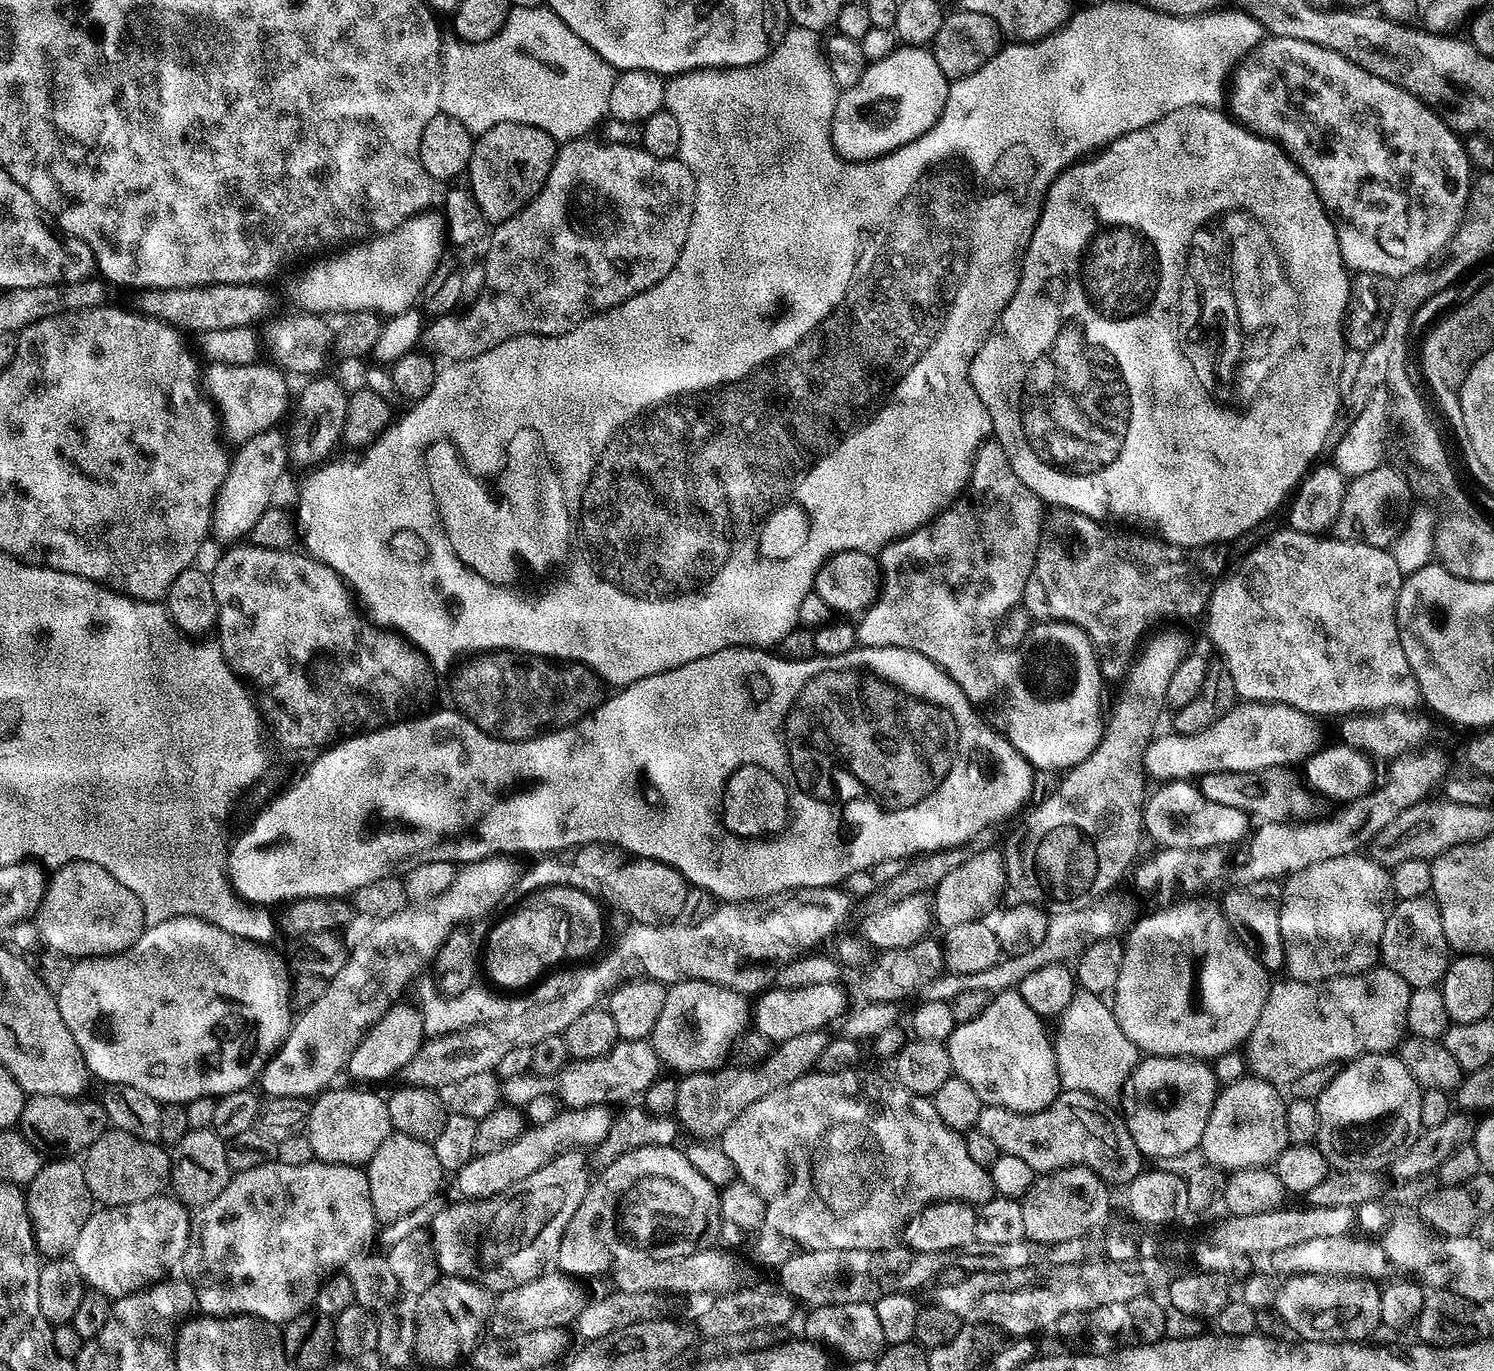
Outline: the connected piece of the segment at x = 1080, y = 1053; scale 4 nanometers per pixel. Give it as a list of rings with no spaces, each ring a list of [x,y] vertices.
[[[1083,990],[1077,991],[1054,1028],[1054,1047],[1060,1086],[1066,1092],[1089,1092],[1094,1098],[1116,1102],[1124,1084],[1142,1059],[1140,1049],[1122,1034],[1107,999]]]

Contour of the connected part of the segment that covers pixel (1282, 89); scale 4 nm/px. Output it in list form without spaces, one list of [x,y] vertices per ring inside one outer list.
[[[1282,36],[1272,43],[1276,44],[1270,45],[1269,48],[1267,48],[1267,46],[1261,47],[1259,51],[1257,51],[1255,55],[1253,55],[1251,59],[1249,59],[1247,63],[1245,63],[1243,67],[1235,73],[1234,88],[1236,84],[1236,93],[1234,93],[1233,96],[1231,93],[1230,96],[1230,104],[1232,100],[1232,108],[1230,107],[1231,115],[1235,117],[1235,119],[1239,120],[1245,127],[1251,128],[1253,131],[1260,133],[1261,136],[1267,136],[1269,140],[1275,140],[1277,144],[1279,144],[1290,156],[1292,156],[1296,164],[1299,165],[1305,173],[1307,173],[1312,184],[1315,186],[1315,189],[1318,190],[1324,205],[1327,206],[1328,211],[1332,213],[1336,221],[1336,233],[1338,234],[1339,246],[1342,250],[1344,264],[1347,265],[1353,273],[1369,272],[1370,274],[1382,274],[1383,276],[1399,278],[1405,276],[1406,274],[1410,274],[1411,272],[1416,272],[1420,268],[1428,267],[1429,264],[1433,263],[1433,261],[1439,257],[1440,251],[1442,251],[1442,249],[1450,242],[1452,235],[1460,229],[1460,223],[1463,222],[1464,214],[1468,210],[1468,198],[1472,195],[1472,187],[1474,185],[1474,169],[1468,159],[1468,151],[1464,148],[1464,140],[1461,139],[1457,133],[1453,132],[1452,127],[1450,127],[1449,124],[1434,111],[1434,109],[1430,106],[1426,106],[1414,94],[1410,94],[1406,90],[1402,90],[1398,86],[1394,86],[1390,82],[1386,82],[1386,78],[1378,78],[1378,74],[1370,74],[1370,70],[1362,70],[1362,66],[1358,66],[1354,62],[1350,62],[1350,58],[1346,58],[1342,54],[1338,54],[1326,46],[1318,46],[1312,42],[1302,42],[1298,38],[1286,38],[1285,36]]]

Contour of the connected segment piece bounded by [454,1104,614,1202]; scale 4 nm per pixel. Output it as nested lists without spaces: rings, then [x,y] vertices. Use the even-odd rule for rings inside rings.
[[[602,1104],[589,1108],[564,1108],[557,1111],[550,1122],[525,1127],[524,1133],[514,1138],[514,1142],[502,1146],[500,1150],[490,1150],[490,1154],[475,1155],[470,1162],[457,1169],[454,1173],[456,1192],[460,1195],[457,1197],[461,1201],[471,1202],[497,1196],[522,1182],[522,1178],[530,1178],[530,1174],[534,1174],[534,1170],[543,1164],[557,1159],[563,1153],[560,1152],[563,1148],[576,1148],[579,1144],[600,1144],[610,1130],[613,1115],[613,1109]]]

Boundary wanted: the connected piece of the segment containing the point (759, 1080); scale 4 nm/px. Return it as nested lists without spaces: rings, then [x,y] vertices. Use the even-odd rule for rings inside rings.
[[[824,1030],[810,1034],[798,1034],[798,1038],[779,1041],[755,1066],[729,1066],[730,1068],[721,1066],[711,1070],[703,1070],[704,1072],[692,1070],[681,1075],[676,1086],[678,1098],[674,1109],[675,1119],[683,1129],[685,1127],[688,1130],[689,1137],[706,1141],[718,1138],[724,1133],[726,1126],[730,1126],[730,1122],[734,1122],[734,1118],[738,1118],[738,1114],[742,1114],[742,1110],[746,1110],[746,1106],[754,1106],[754,1102],[758,1102],[758,1098],[766,1098],[766,1094],[770,1094],[813,1071],[819,1065],[820,1055],[822,1050],[826,1050],[829,1039],[829,1033]]]

